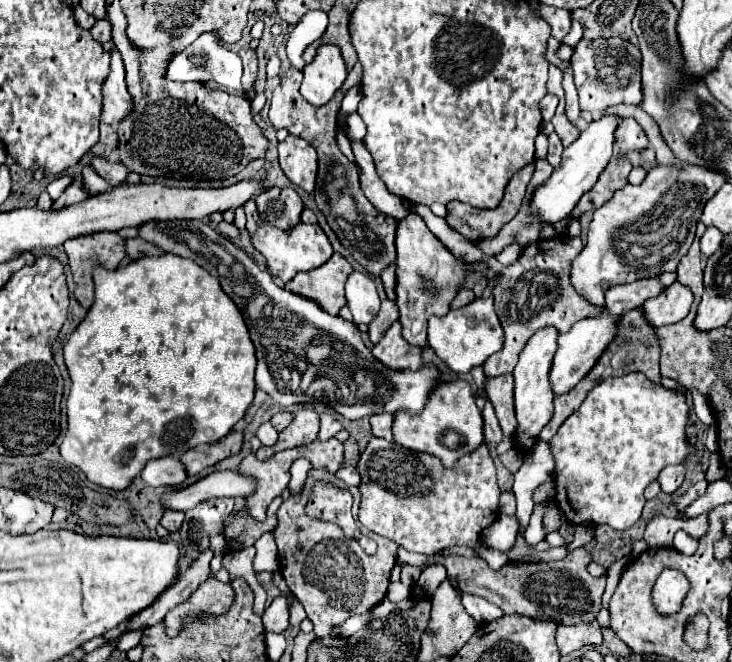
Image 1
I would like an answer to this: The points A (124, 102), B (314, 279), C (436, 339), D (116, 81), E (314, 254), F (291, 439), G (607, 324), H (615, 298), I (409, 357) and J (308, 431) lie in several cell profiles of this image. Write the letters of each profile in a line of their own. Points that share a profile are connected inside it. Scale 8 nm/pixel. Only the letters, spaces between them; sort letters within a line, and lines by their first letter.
A D
B
C
E
F J
G
H
I

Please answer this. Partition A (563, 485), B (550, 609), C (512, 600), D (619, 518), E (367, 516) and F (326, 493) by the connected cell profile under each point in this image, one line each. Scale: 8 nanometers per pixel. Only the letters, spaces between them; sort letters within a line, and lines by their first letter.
A D
B C
E
F

